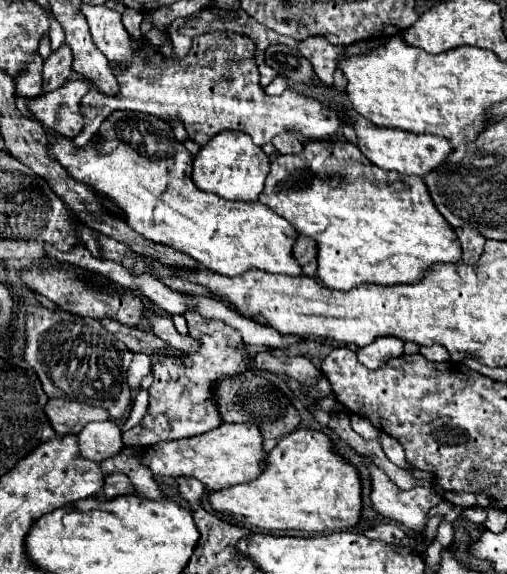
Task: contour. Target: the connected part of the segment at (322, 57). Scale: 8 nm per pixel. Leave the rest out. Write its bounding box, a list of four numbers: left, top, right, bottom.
[298,38,344,86]

